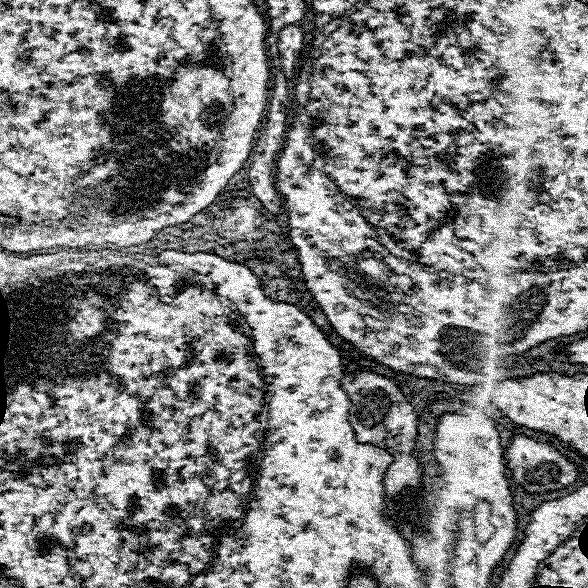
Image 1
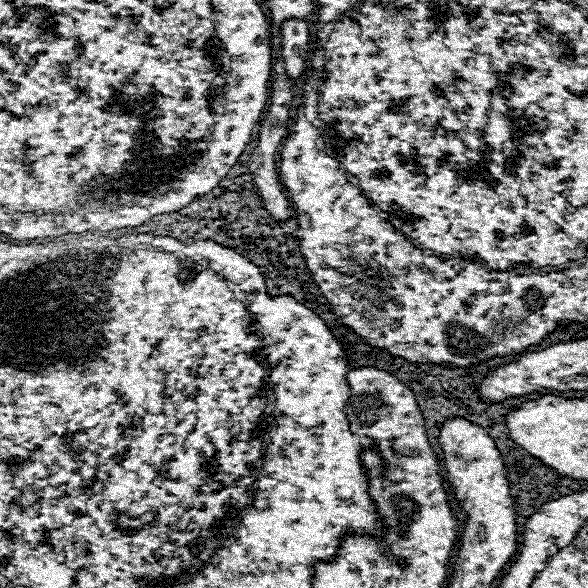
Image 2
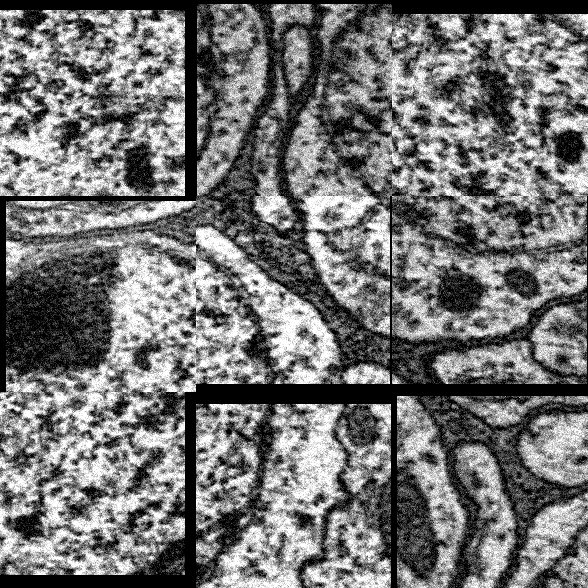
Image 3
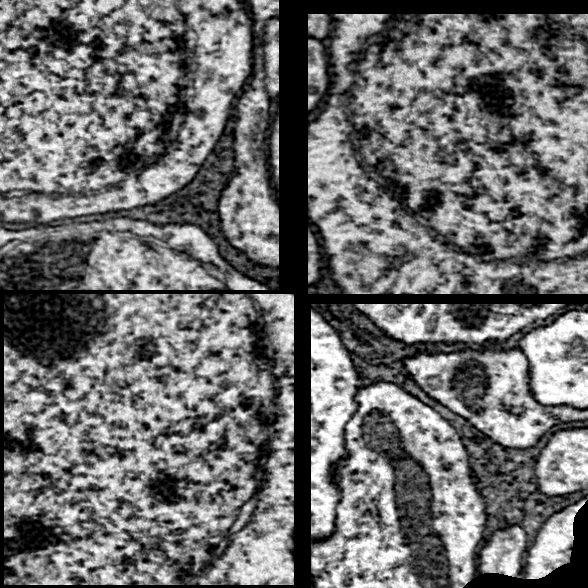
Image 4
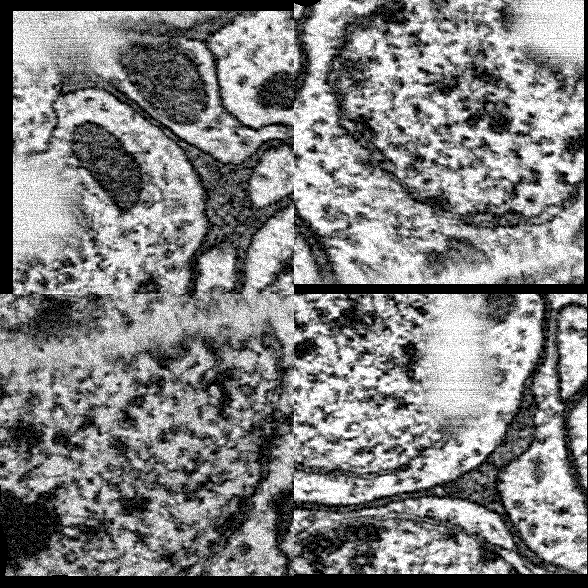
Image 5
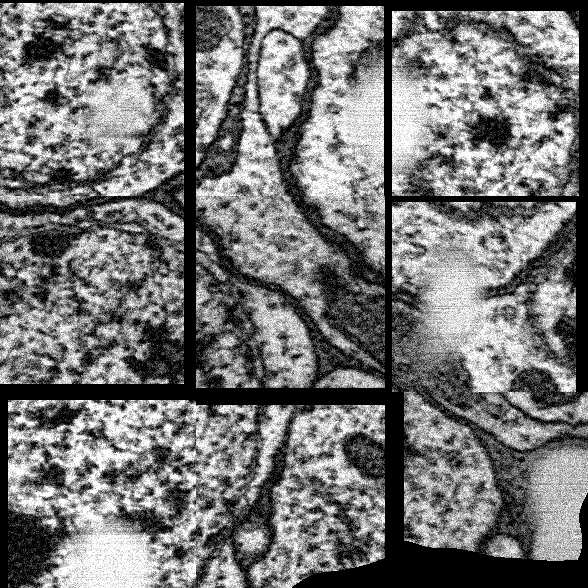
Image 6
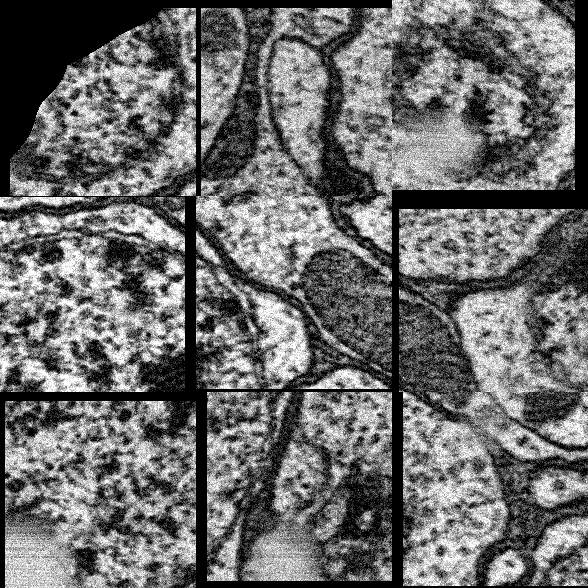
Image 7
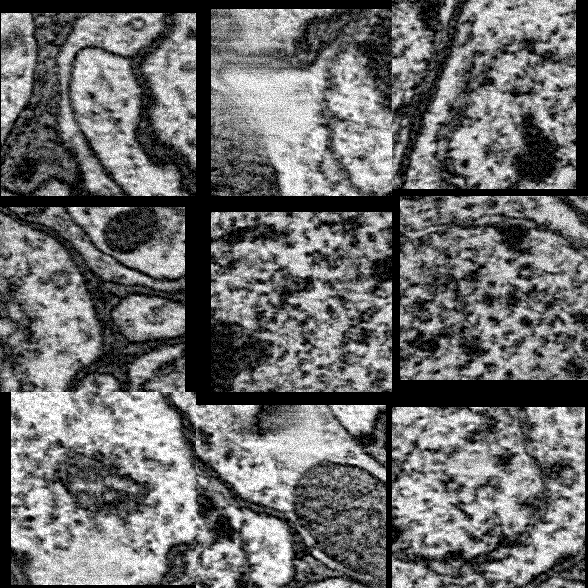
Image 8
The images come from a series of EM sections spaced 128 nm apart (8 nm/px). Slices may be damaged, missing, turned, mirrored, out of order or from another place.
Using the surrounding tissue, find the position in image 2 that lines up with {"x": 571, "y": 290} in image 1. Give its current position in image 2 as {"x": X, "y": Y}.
{"x": 569, "y": 299}

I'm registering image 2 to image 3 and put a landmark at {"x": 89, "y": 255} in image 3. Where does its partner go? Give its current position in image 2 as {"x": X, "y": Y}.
{"x": 83, "y": 251}

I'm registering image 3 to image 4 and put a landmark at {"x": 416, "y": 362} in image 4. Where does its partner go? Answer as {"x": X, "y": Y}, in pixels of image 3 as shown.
{"x": 399, "y": 345}

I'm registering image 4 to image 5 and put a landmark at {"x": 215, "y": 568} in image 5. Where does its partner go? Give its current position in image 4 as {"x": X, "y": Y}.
{"x": 210, "y": 578}

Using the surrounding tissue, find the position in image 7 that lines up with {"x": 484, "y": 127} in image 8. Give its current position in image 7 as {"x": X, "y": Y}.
{"x": 310, "y": 520}

